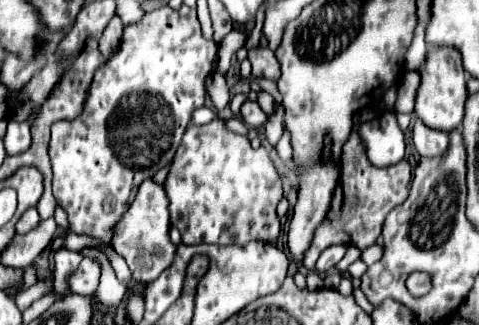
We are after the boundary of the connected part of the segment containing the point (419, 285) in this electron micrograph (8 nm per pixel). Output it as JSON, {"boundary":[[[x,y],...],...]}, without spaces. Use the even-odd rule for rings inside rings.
{"boundary":[[[415,271],[407,279],[407,289],[411,295],[419,295],[419,291],[429,291],[431,289],[431,275],[423,271]]]}

